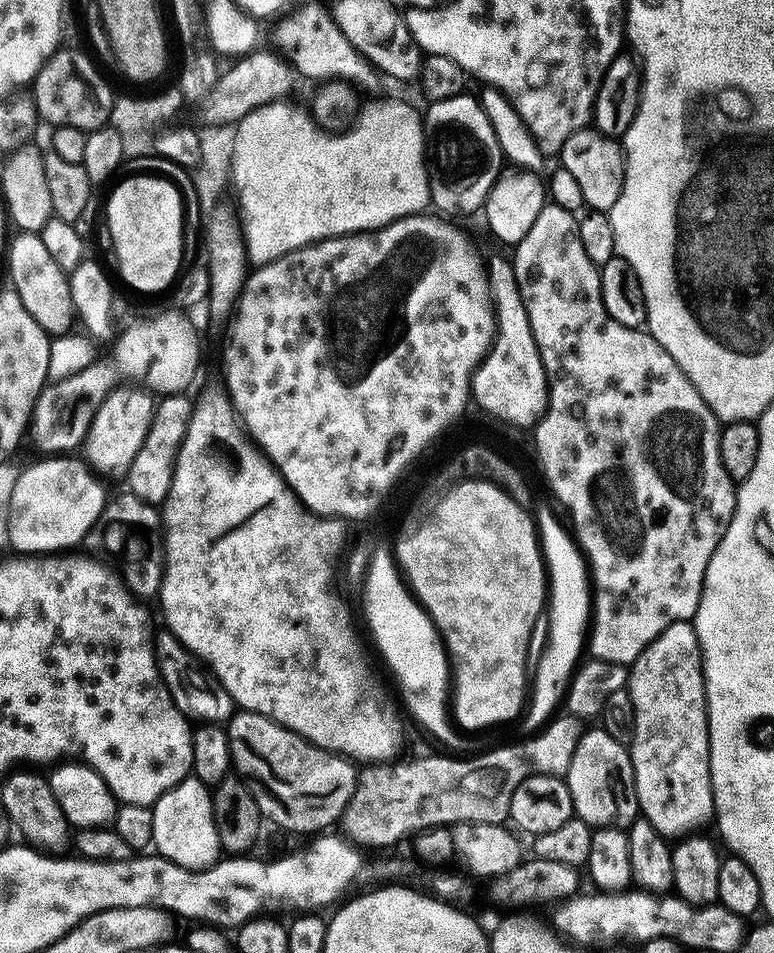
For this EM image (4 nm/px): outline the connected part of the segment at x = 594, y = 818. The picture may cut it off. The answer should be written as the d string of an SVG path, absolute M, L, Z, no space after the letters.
M593 728L581 736L566 773L575 819L591 824L593 829L627 829L640 816L632 757L629 749L610 738L603 728Z

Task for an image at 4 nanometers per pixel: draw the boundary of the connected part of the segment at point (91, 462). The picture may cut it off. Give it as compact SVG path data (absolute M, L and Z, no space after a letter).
M140 386L113 388L107 398L98 406L96 413L92 415L88 434L84 437L82 445L82 456L97 477L127 477L130 466L134 462L134 454L138 454L138 450L150 430L154 400L151 400L153 397L143 387L141 387L142 389L136 387Z

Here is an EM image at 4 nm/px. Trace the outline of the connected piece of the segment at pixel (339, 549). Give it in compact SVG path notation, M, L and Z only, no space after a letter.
M223 387L220 388L208 388L200 397L195 397L194 407L192 410L192 417L188 423L188 429L184 435L184 441L180 447L180 453L176 459L176 465L174 466L174 478L170 482L170 490L168 491L168 497L164 500L162 505L162 543L164 545L164 574L160 577L160 590L158 593L158 599L160 599L160 608L164 611L164 620L166 623L167 631L172 632L177 638L180 639L180 643L196 657L197 660L203 662L210 669L216 681L225 688L230 694L230 698L236 704L237 709L245 712L257 712L262 714L266 718L270 718L274 722L278 722L284 728L289 728L292 732L296 732L303 738L303 740L309 740L314 746L324 748L328 752L334 752L337 756L345 757L353 762L392 762L397 759L396 756L400 752L400 747L404 744L404 728L400 725L400 716L396 713L396 704L388 697L388 692L384 689L382 681L376 677L376 672L372 669L372 664L368 661L368 656L364 653L364 648L360 645L360 636L356 633L356 624L352 621L352 612L348 609L348 604L335 592L336 588L336 559L340 555L342 557L346 552L346 545L349 543L348 532L346 529L345 521L339 518L333 518L331 516L318 516L312 512L309 508L305 508L304 504L297 498L295 492L288 487L288 483L284 480L276 470L276 465L264 455L263 451L250 439L247 431L242 427L241 421L236 415L236 410L232 406L232 397L228 395L227 391Z

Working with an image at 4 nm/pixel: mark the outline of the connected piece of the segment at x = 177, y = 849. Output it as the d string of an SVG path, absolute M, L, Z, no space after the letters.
M195 778L183 780L151 805L154 818L152 843L159 855L183 868L200 872L221 859L222 849L212 813L212 792L209 785Z

